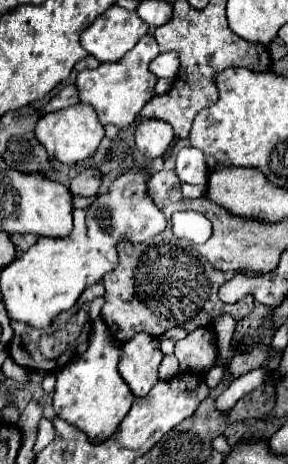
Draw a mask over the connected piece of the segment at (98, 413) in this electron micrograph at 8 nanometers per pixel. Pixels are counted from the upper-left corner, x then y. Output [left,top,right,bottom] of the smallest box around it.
[53,317,135,443]

